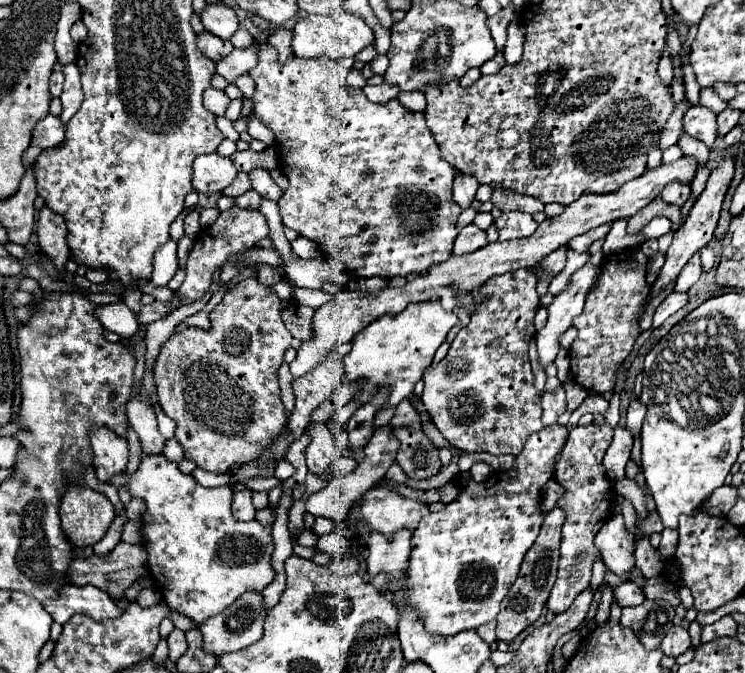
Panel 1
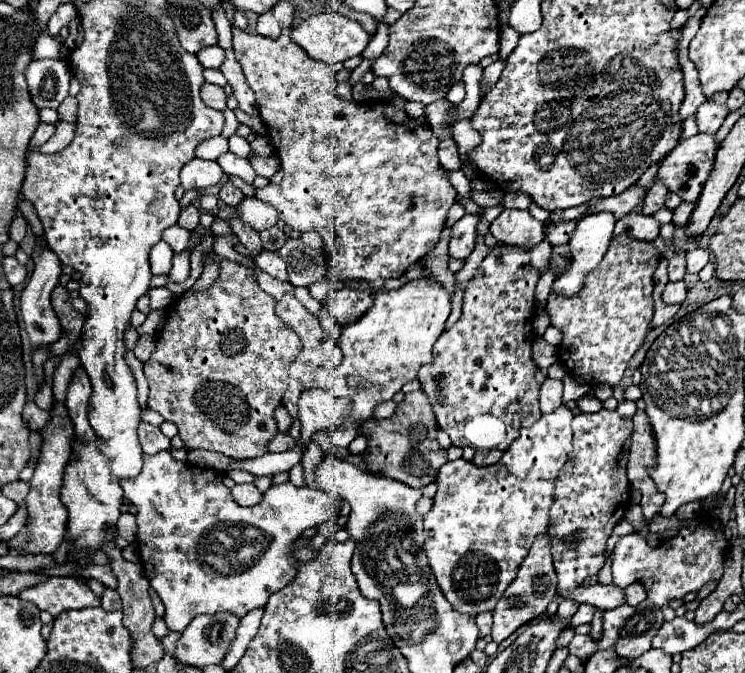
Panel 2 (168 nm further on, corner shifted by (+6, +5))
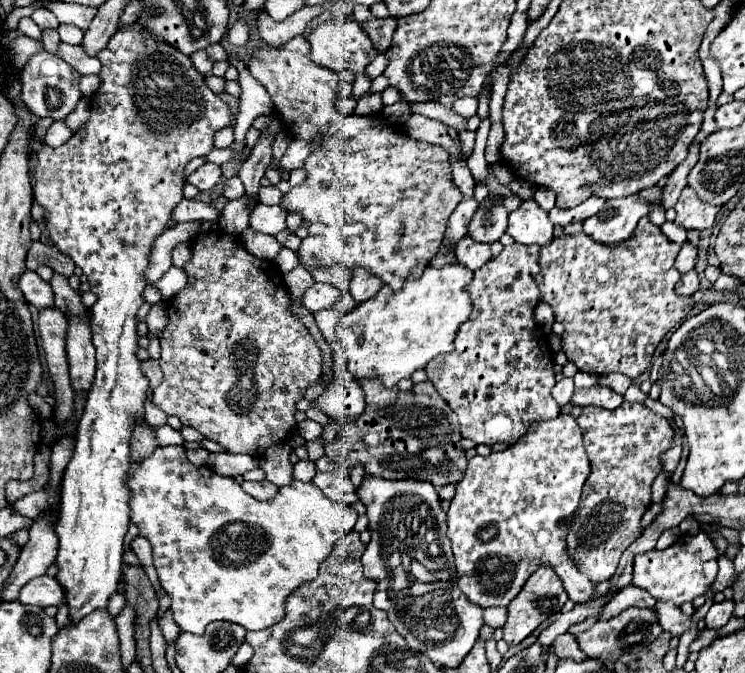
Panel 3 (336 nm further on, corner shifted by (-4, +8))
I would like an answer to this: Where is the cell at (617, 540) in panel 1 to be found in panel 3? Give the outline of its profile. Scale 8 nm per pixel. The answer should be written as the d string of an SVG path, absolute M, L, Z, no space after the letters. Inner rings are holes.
M698 532L696 536L680 536L678 542L664 550L650 550L634 558L634 578L632 584L648 590L656 600L674 602L676 606L692 602L696 596L702 596L708 586L718 576L718 558L720 550L714 546L714 540L708 532Z

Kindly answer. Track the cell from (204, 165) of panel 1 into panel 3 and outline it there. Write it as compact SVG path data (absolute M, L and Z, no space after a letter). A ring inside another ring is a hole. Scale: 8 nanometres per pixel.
M206 162L204 166L200 166L196 172L192 172L188 176L188 182L194 184L198 190L212 190L220 178L222 178L220 166Z

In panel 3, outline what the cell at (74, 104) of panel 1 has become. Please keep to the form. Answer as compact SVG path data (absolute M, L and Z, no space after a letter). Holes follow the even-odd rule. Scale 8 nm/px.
M94 74L80 78L80 92L82 92L84 96L92 96L92 94L98 90L98 86L100 86L100 78L94 76Z

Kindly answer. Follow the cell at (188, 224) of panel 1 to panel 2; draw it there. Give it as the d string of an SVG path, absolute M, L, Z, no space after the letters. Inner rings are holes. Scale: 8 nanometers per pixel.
M178 225L168 227L168 229L164 231L164 235L162 235L162 239L170 245L170 249L172 249L174 253L180 253L180 251L186 249L188 237L190 237L190 231L186 231L186 229L178 227Z

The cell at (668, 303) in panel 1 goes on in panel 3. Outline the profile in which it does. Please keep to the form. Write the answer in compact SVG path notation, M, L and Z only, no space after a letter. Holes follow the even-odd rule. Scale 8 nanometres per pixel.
M690 270L688 274L682 274L680 282L676 284L676 292L684 294L684 296L692 296L698 288L700 288L700 284L698 284L698 272L696 270Z

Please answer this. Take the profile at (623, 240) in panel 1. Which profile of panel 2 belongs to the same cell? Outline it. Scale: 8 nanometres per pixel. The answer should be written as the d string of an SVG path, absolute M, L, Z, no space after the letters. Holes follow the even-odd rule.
M626 215L616 223L614 235L620 235L620 231L628 231L628 235L640 239L640 241L654 241L660 233L660 223L654 217L644 215Z

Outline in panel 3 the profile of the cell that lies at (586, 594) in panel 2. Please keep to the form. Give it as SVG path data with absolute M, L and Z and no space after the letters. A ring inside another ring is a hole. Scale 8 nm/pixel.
M572 414L538 422L504 452L474 456L446 512L458 588L480 608L508 606L528 576L542 564L554 566L572 602L594 596L594 584L582 576L566 554L566 534L580 492L590 474L582 430Z

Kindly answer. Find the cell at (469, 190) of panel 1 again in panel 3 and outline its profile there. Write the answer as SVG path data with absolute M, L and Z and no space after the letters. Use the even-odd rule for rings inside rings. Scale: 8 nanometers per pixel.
M466 198L452 212L448 226L446 226L446 232L444 232L444 240L442 240L442 246L448 248L448 252L454 252L454 244L466 236L466 228L470 224L476 208L478 208L478 202L474 198Z

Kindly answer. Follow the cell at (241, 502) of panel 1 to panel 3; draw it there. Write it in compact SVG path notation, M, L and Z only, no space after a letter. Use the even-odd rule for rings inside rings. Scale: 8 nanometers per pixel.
M262 480L262 482L242 482L242 488L250 494L250 496L254 496L254 498L258 498L258 500L272 500L274 496L276 496L276 492L278 492L278 486L274 486L272 482L268 482L268 480Z

